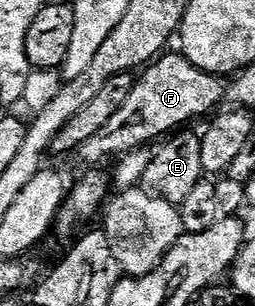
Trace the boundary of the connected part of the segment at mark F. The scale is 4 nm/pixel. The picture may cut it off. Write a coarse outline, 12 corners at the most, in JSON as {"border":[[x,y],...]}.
{"border":[[177,52],[141,70],[77,160],[149,146],[223,104],[221,76]]}

